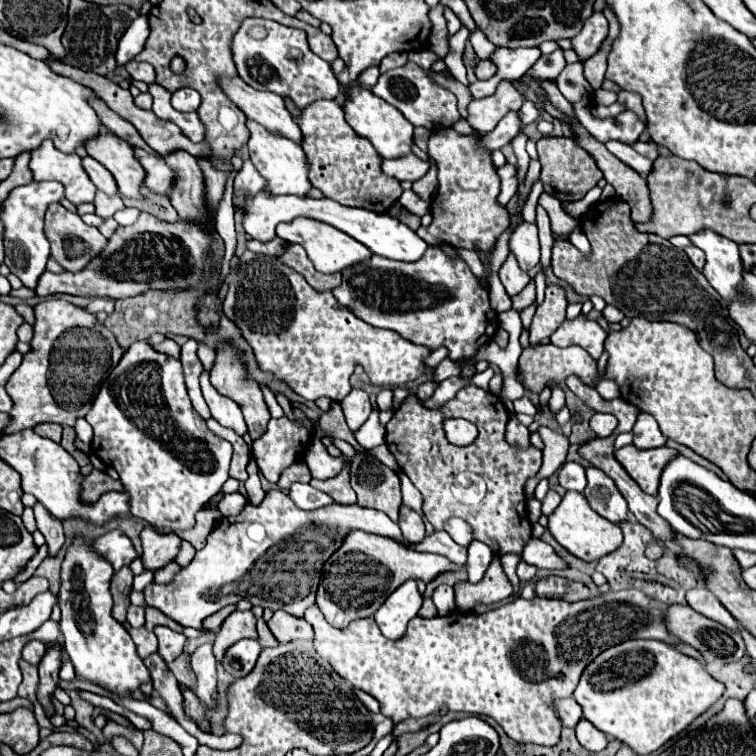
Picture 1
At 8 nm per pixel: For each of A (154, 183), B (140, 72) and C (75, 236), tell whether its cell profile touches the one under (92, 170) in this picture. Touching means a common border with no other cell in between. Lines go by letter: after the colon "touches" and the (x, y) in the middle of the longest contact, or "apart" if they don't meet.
A: apart
B: apart
C: apart

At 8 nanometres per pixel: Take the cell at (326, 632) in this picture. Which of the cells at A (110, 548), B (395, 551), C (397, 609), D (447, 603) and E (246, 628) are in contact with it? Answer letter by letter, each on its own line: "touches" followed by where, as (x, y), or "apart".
A: apart
B: touches (339, 627)
C: touches (387, 637)
D: touches (448, 614)
E: apart

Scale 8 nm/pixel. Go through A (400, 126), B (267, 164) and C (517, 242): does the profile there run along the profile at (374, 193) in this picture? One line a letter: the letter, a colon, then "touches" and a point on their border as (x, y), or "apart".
A: touches (357, 133)
B: touches (308, 166)
C: apart

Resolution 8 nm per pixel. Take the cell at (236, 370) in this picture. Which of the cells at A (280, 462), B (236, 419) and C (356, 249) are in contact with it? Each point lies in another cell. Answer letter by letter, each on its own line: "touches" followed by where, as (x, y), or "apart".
A: touches (265, 430)
B: touches (230, 399)
C: apart

